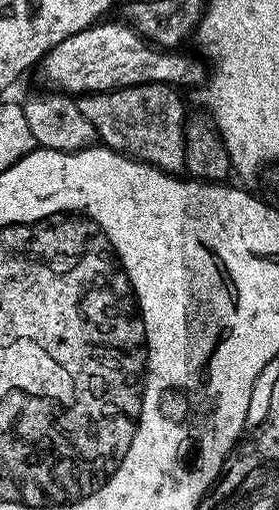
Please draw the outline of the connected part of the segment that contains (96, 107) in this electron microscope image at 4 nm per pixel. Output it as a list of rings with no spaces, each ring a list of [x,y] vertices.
[[[134,85],[124,89],[106,89],[103,93],[84,93],[78,98],[81,115],[93,123],[96,138],[108,149],[116,149],[127,157],[143,161],[146,165],[157,167],[166,173],[182,174],[187,168],[185,163],[185,112],[180,90],[169,85]]]

